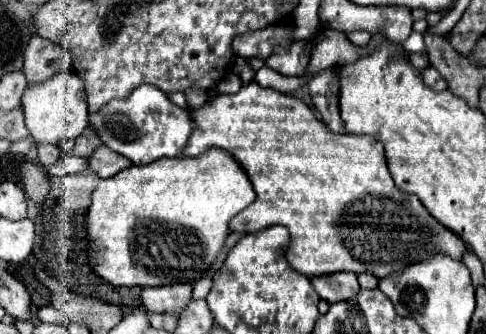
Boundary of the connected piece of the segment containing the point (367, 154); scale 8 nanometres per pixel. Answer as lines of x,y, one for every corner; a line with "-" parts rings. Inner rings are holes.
252,81
250,85
242,87
240,93
232,95
232,97
224,97
224,95
218,95
216,101
212,101
210,105
206,103
204,107
200,109
192,109
192,115
196,119
196,133
192,133
192,141
188,141
188,149
184,149
184,155
188,157
194,157
194,155
200,155
204,153
208,147
216,145
216,147
224,147
224,149
230,149
230,153
234,155
234,159
246,169
252,185
254,185
254,191
256,191
256,201
244,209
244,213
238,213
234,219
232,219
232,231
240,231
240,233
256,233
260,229
266,229
270,225
284,225
290,229
290,249
288,249
288,261
292,261
294,269
306,277
322,277
322,275
332,275
332,273
342,273
342,271
352,271
356,275
360,273
370,273
370,275
376,275
378,279
384,279
392,273
402,273
408,265
412,263
420,263
424,259
430,259
434,257
436,253
438,255
448,255
450,259
454,261
462,261
464,253
468,251
468,245
466,241
446,229
444,225
440,225
428,211
426,207
420,203
420,199
416,195
408,195
408,193
402,193
396,189
394,185
394,179
388,171
388,161
386,161
386,153
380,145
380,141
368,137
368,135
336,135
328,129
328,125
324,121
320,121
316,117
316,113
306,105
302,103
300,99
294,99
290,95
284,95
276,89
270,89
270,87
260,87
256,81

